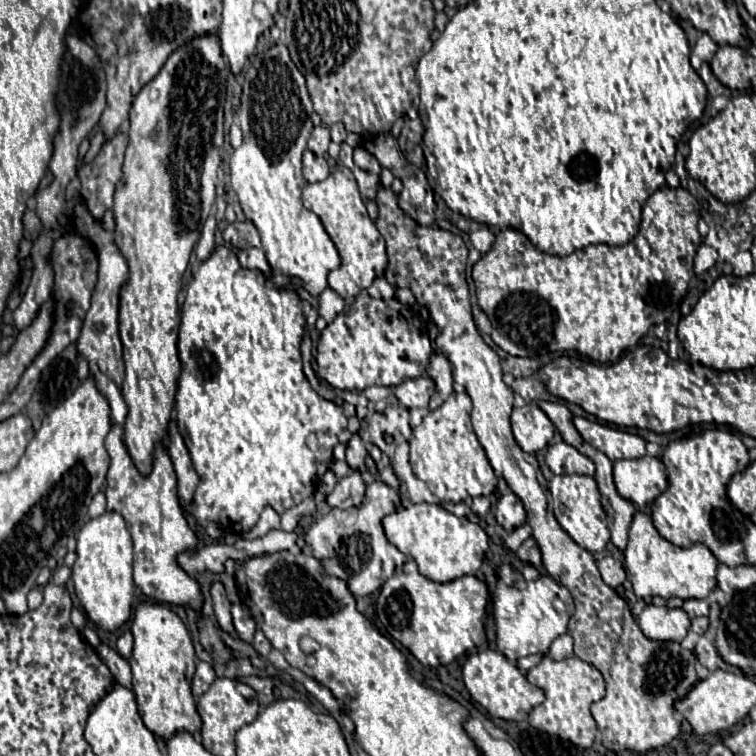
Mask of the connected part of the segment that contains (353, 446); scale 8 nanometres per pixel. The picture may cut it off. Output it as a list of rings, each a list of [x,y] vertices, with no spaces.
[[[354,434],[352,436],[352,440],[348,442],[348,446],[346,446],[346,462],[348,462],[348,466],[352,468],[352,470],[358,470],[358,468],[362,468],[364,466],[364,460],[366,460],[366,448],[364,448],[364,442],[362,442],[362,438],[358,436],[358,434]]]

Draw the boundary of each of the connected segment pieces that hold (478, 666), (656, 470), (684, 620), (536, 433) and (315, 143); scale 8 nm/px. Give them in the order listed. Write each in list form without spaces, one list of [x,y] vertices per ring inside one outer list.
[[[484,650],[468,656],[468,660],[464,662],[464,684],[474,702],[486,708],[490,716],[502,720],[524,720],[528,712],[544,700],[542,690],[532,686],[524,678],[524,674],[514,664],[510,664],[504,654],[496,650]]]
[[[642,456],[614,462],[614,484],[622,498],[642,508],[666,490],[666,470],[660,458]]]
[[[646,606],[638,616],[638,626],[650,640],[682,642],[690,628],[690,618],[682,608]]]
[[[526,404],[522,408],[514,408],[512,432],[518,446],[524,452],[534,454],[550,444],[554,436],[554,424],[548,420],[538,404]]]
[[[316,126],[312,130],[310,140],[308,140],[308,150],[312,150],[318,156],[326,156],[328,144],[330,144],[330,130],[328,130],[328,126]]]

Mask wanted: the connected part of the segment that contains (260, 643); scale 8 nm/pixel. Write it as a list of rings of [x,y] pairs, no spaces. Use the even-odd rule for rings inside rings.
[[[256,630],[256,634],[254,634],[254,642],[252,642],[252,646],[256,648],[256,652],[260,652],[262,656],[268,656],[268,652],[270,652],[270,642],[268,642],[268,638],[262,634],[262,630]]]

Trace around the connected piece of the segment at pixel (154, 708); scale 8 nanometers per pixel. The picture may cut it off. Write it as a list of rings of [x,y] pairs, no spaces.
[[[142,602],[134,610],[130,628],[134,634],[134,652],[128,660],[134,674],[132,690],[144,724],[160,738],[168,738],[176,730],[196,732],[200,728],[200,716],[190,692],[190,682],[197,662],[194,644],[184,622],[164,604]]]

